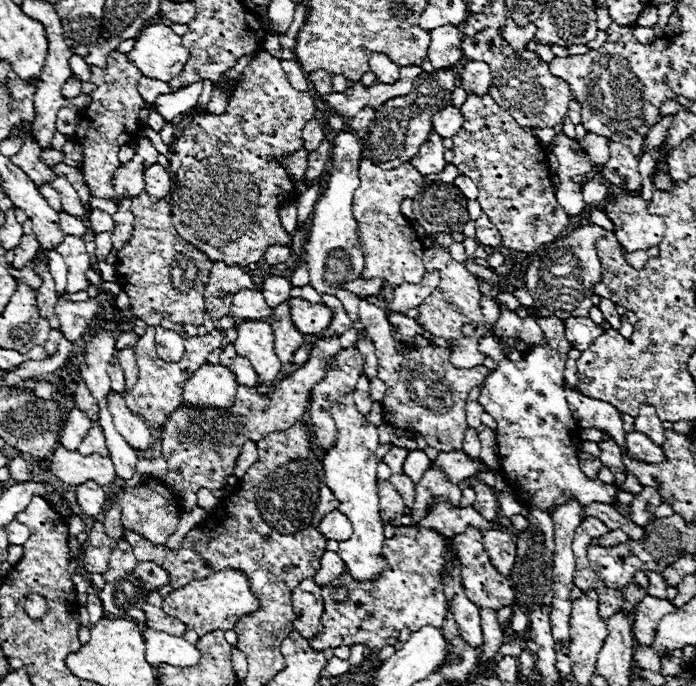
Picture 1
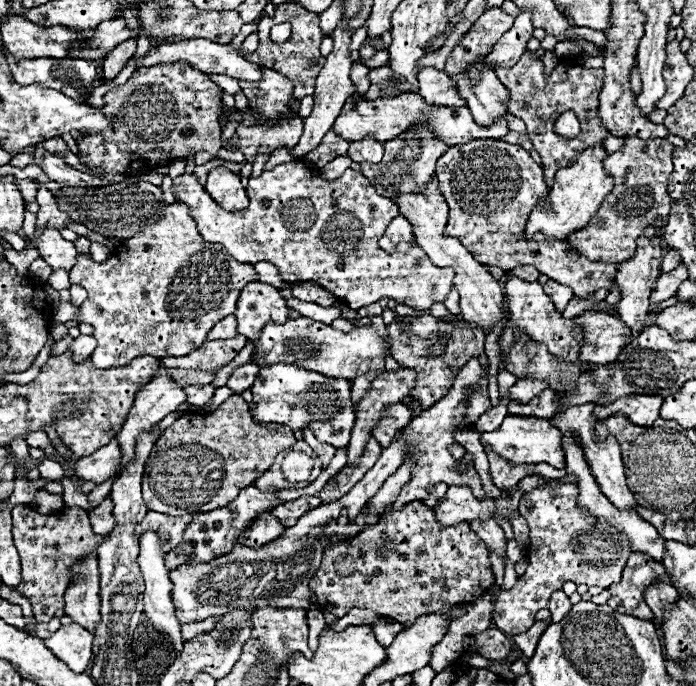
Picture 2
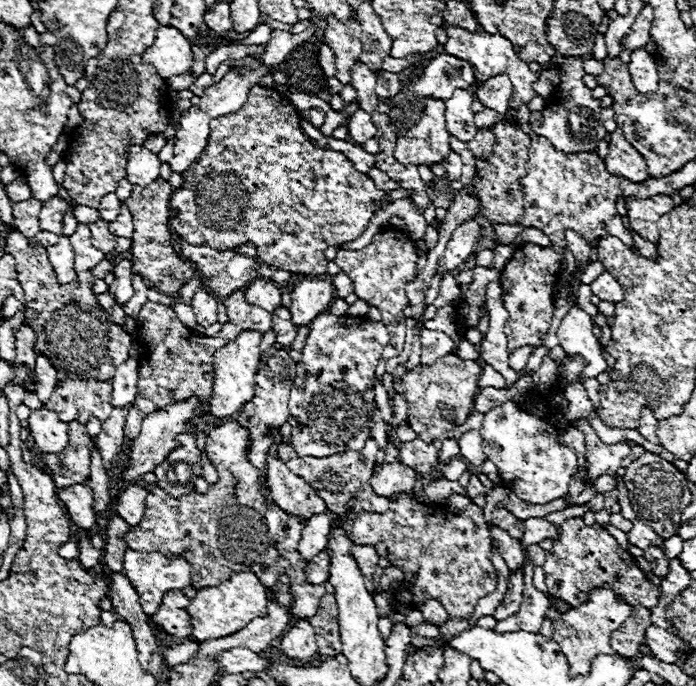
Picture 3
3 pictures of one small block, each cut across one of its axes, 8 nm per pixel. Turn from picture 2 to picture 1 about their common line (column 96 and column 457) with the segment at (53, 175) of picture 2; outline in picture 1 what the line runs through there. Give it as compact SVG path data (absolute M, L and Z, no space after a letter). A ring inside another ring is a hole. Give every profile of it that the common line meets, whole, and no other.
M459 175L454 180L454 185L457 186L462 194L468 199L468 200L476 200L478 196L478 188L474 184L470 178L466 176Z

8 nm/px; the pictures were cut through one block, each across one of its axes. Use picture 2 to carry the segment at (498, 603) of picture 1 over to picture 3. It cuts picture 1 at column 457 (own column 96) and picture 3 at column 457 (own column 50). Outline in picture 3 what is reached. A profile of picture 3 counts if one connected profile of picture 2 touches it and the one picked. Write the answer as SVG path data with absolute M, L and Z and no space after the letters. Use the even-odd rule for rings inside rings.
M400 494L382 514L362 512L352 524L354 544L378 544L382 540L390 552L392 566L400 566L406 582L416 574L414 602L438 598L450 618L470 616L480 598L492 594L498 586L496 568L492 564L492 540L476 504L470 504L462 514L452 514L438 506L418 504L410 494Z

